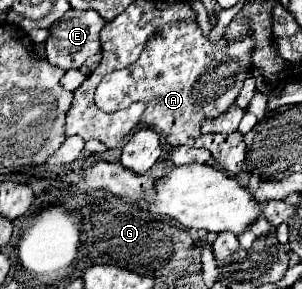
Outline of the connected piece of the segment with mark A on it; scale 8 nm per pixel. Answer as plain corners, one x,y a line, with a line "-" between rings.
182,19
182,21
166,23
148,37
144,51
134,65
122,69
122,71
112,71
100,81
100,85
96,87
96,105
102,111
118,111
118,109
128,107
134,101
142,101
142,103
146,103
146,111
142,113
140,123
136,127
154,129
172,147
180,147
180,145
192,147
194,139
200,135
202,121
222,115
226,111
226,107
236,103
240,89
246,81
246,75
254,67
252,53
256,47
258,45
254,39
236,41
236,39
222,37
218,43
210,43
208,37
202,35
202,29
198,27
196,21

